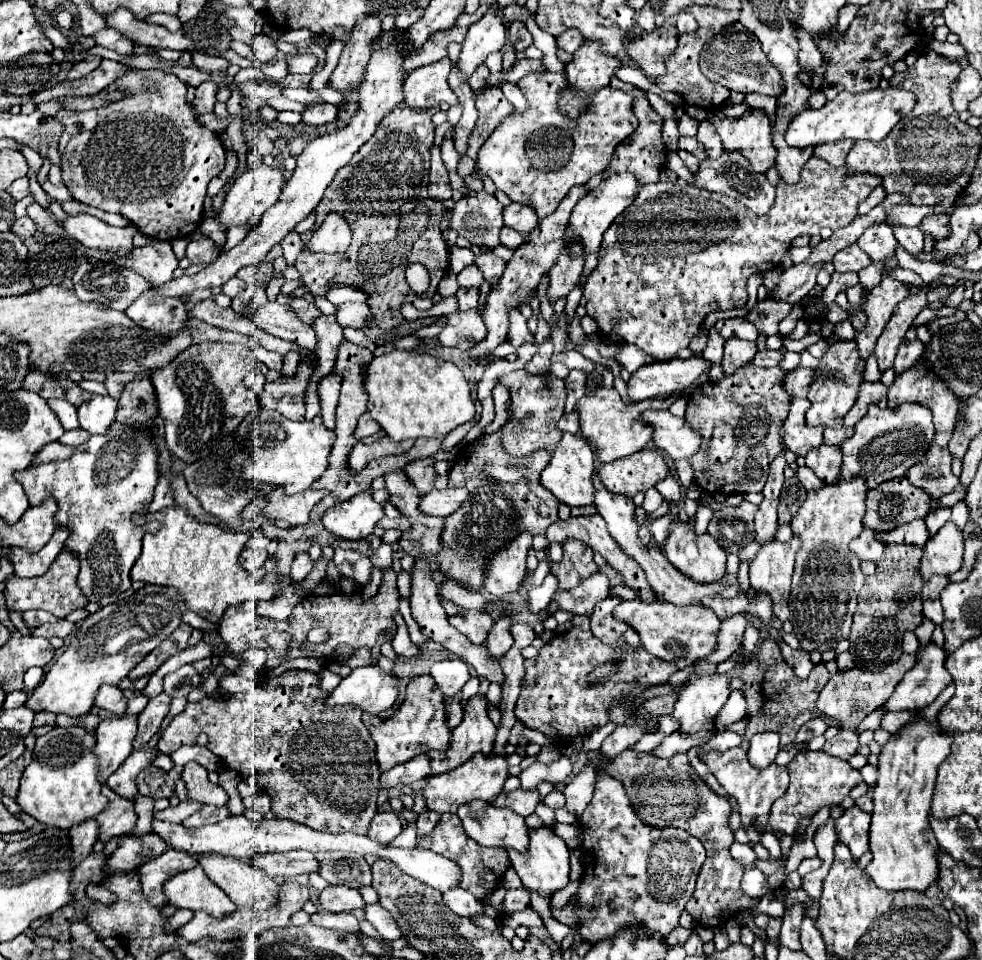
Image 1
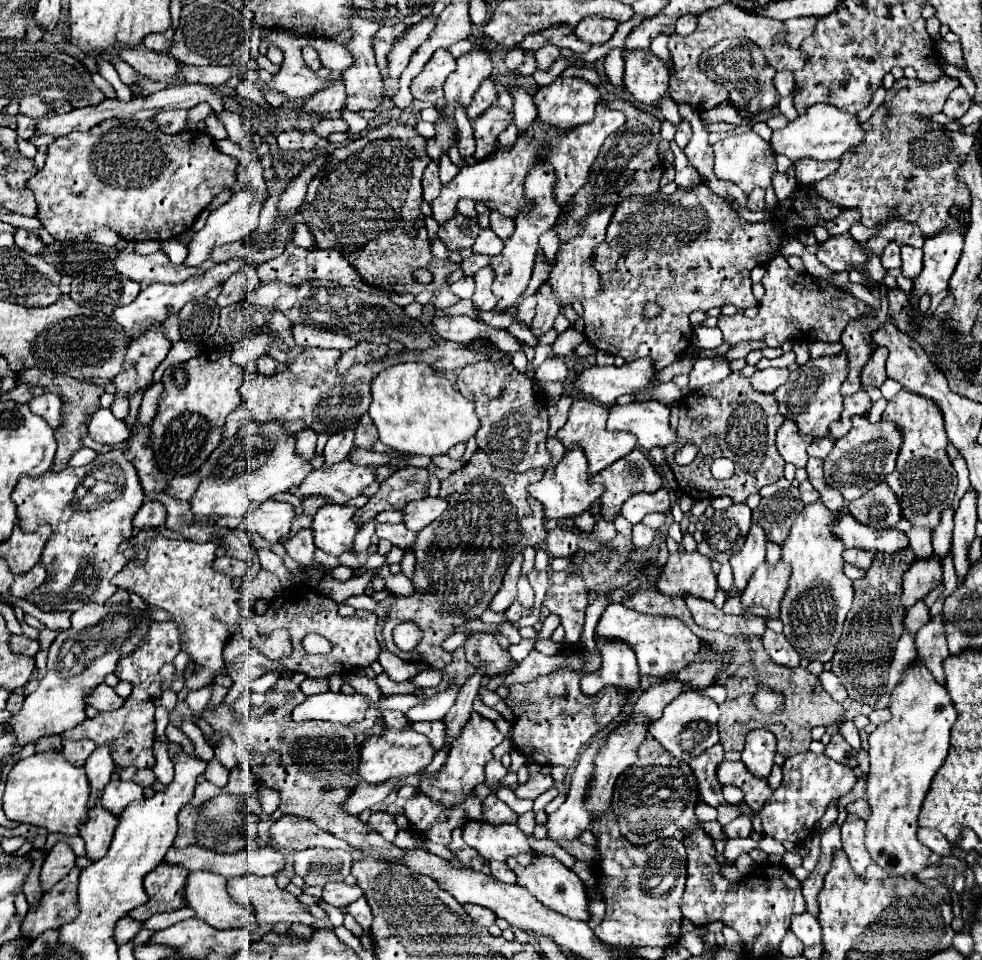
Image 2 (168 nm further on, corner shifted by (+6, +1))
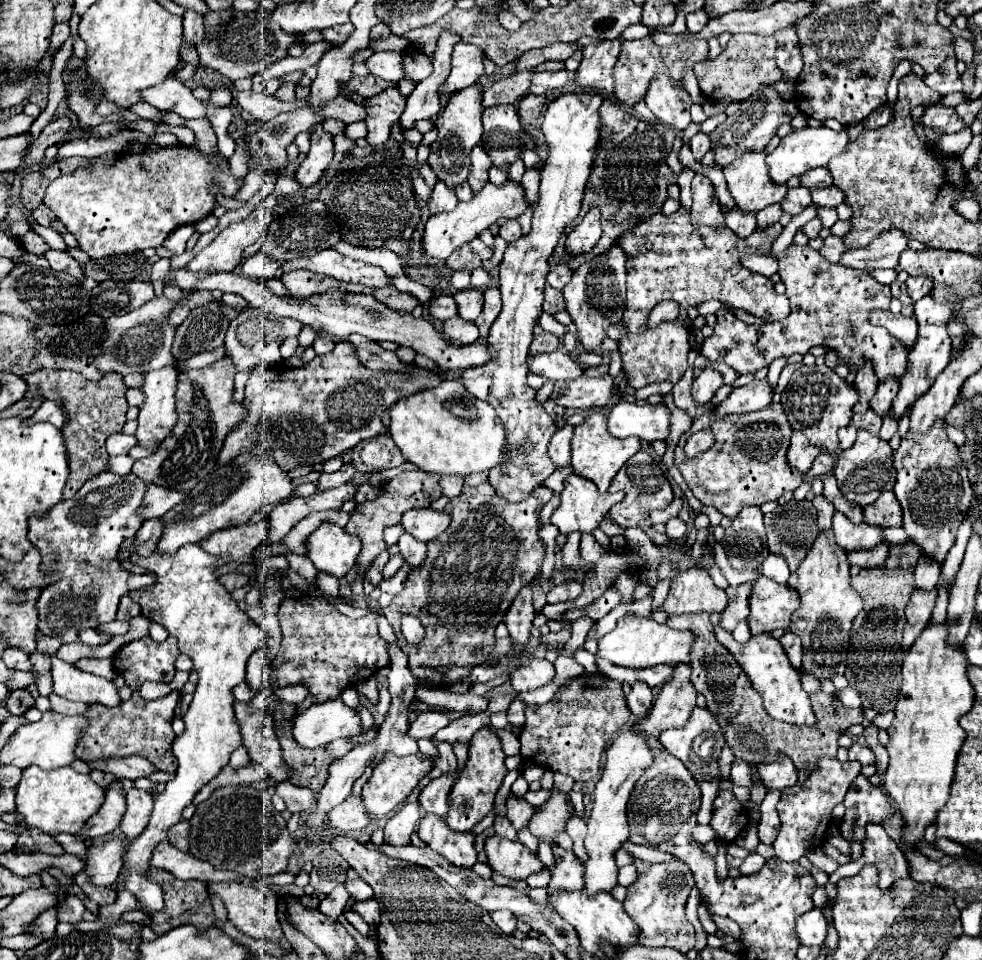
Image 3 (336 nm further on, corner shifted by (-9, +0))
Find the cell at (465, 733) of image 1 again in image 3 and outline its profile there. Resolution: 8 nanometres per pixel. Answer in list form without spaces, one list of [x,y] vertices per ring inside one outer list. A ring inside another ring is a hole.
[[[482,728],[482,730],[478,730],[474,734],[468,760],[466,760],[464,768],[460,770],[460,774],[456,778],[456,784],[452,786],[452,790],[448,794],[450,804],[448,804],[446,824],[452,830],[456,830],[456,832],[468,832],[492,810],[494,796],[496,796],[498,788],[502,786],[502,780],[504,780],[504,776],[508,772],[506,766],[504,766],[504,758],[506,758],[506,754],[502,750],[500,738],[492,730]]]

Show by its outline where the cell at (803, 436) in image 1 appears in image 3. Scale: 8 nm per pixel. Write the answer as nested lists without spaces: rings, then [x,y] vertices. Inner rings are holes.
[[[792,432],[792,440],[790,440],[790,446],[788,446],[788,464],[798,468],[800,472],[806,472],[820,452],[822,450],[812,446],[808,442],[808,438],[804,438],[804,434]]]

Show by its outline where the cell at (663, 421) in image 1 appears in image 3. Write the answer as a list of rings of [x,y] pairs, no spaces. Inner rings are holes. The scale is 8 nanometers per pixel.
[[[618,402],[608,414],[608,432],[616,438],[638,436],[648,444],[654,440],[664,440],[670,428],[670,410],[666,404],[634,404]]]

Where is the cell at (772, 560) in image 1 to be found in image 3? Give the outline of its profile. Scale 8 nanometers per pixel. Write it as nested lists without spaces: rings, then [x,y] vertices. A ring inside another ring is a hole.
[[[760,576],[752,586],[748,606],[750,632],[762,634],[776,628],[788,628],[790,616],[800,606],[800,598],[798,592],[788,588],[786,584],[778,584],[766,576]]]

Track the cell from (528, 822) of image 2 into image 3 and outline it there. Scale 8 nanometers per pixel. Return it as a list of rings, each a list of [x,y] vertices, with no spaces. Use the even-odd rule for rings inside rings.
[[[540,842],[538,854],[540,854],[540,860],[542,860],[544,868],[546,868],[546,870],[552,870],[552,868],[554,868],[554,854],[552,854],[552,848],[550,848],[548,842]]]

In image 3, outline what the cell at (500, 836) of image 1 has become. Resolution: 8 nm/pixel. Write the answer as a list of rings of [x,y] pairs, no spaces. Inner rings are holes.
[[[492,836],[486,840],[484,850],[488,856],[488,866],[510,880],[526,880],[530,874],[538,874],[542,870],[540,858],[520,842]]]

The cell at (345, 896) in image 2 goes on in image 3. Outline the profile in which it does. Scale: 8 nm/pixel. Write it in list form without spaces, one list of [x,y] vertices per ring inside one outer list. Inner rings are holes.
[[[360,878],[346,880],[346,890],[352,894],[354,900],[368,900],[374,894],[372,888],[368,888],[368,884],[364,880],[360,880]]]

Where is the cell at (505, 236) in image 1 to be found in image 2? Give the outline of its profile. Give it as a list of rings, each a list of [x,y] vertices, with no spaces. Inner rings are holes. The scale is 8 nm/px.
[[[483,229],[481,231],[481,235],[475,239],[475,243],[473,243],[473,251],[475,253],[485,253],[485,255],[499,255],[499,251],[501,251],[501,247],[505,247],[503,245],[503,241],[495,235],[495,231],[493,229]]]

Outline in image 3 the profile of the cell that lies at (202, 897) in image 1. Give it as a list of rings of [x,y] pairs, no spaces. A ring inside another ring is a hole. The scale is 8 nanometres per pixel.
[[[210,884],[210,890],[222,898],[228,910],[228,920],[244,934],[252,938],[260,938],[260,940],[272,940],[272,942],[278,942],[284,936],[278,922],[278,906],[276,906],[278,896],[268,886],[260,890],[260,888],[252,888],[244,884]]]

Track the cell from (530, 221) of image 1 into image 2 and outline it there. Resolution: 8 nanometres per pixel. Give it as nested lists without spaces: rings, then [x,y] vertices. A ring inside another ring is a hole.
[[[491,211],[491,229],[505,241],[509,239],[509,235],[513,235],[513,219],[501,215],[499,211]]]

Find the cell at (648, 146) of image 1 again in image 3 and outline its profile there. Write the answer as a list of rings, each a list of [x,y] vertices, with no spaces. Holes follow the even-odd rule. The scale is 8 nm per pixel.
[[[604,100],[600,106],[600,144],[598,154],[594,158],[592,174],[588,178],[588,186],[584,190],[584,204],[580,210],[580,216],[574,220],[576,224],[582,222],[582,216],[590,210],[590,204],[602,210],[602,238],[596,242],[596,246],[580,256],[574,256],[565,251],[558,244],[552,255],[553,260],[548,260],[550,266],[561,261],[570,264],[572,270],[576,270],[580,264],[592,260],[598,254],[604,254],[612,244],[624,234],[632,232],[636,224],[648,220],[648,216],[654,216],[660,212],[662,204],[666,202],[668,186],[676,184],[676,174],[666,166],[666,156],[672,148],[672,142],[676,138],[676,132],[662,124],[662,122],[642,122],[634,116],[630,116],[620,104],[612,100]]]

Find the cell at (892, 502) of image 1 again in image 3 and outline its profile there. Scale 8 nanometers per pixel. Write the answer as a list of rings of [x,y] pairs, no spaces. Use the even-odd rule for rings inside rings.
[[[890,490],[882,492],[880,498],[876,500],[876,504],[866,506],[866,524],[874,524],[874,526],[882,526],[882,528],[886,528],[886,526],[896,528],[902,524],[900,504]]]

